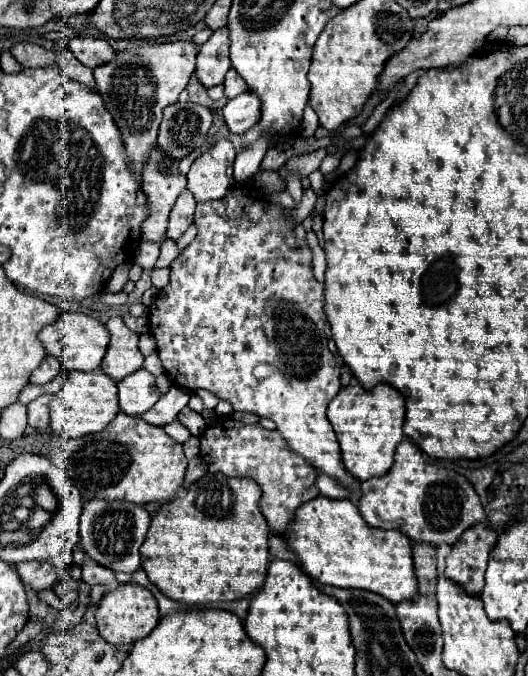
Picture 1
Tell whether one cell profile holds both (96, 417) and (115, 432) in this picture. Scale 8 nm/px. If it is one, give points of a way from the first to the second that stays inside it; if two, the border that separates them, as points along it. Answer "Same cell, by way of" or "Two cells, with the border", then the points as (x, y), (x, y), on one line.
Two cells, with the border (68, 440), (80, 439), (80, 437), (103, 431), (108, 426), (108, 423), (111, 423), (114, 417), (121, 412)

